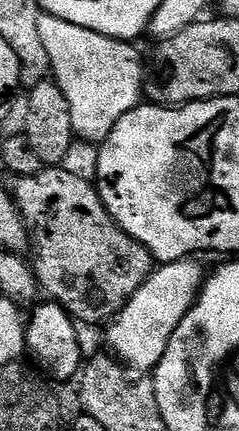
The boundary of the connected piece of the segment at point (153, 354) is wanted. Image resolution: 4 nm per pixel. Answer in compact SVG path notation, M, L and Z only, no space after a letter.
M187 258L155 267L140 290L132 294L132 298L105 329L106 340L114 347L113 355L131 373L153 373L160 358L164 358L164 350L168 350L168 342L176 326L180 326L184 314L188 314L202 290L204 271L196 261L197 259Z

